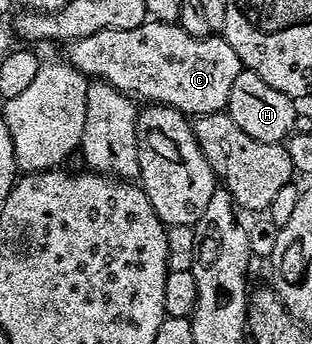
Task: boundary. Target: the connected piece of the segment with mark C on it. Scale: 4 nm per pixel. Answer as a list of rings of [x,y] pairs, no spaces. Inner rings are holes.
[[[148,20],[140,24],[140,28],[101,30],[92,36],[84,36],[75,42],[70,42],[65,50],[67,54],[65,57],[70,65],[86,75],[87,79],[111,82],[116,89],[129,94],[135,100],[143,98],[141,101],[146,104],[171,106],[187,116],[225,111],[228,96],[232,92],[232,84],[244,68],[240,56],[236,56],[236,52],[226,43],[225,38],[221,36],[197,38],[184,32],[182,26],[157,20]]]

